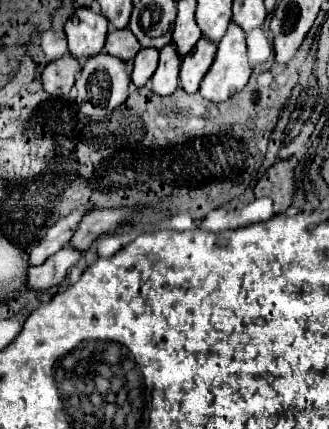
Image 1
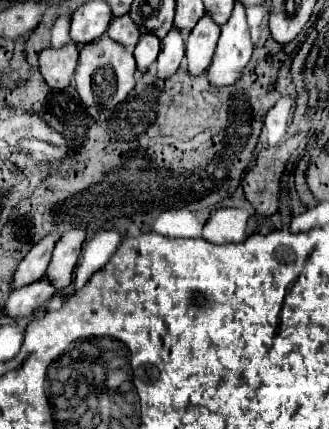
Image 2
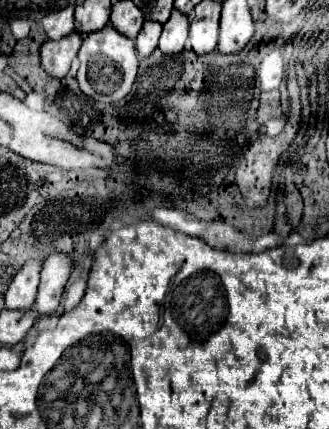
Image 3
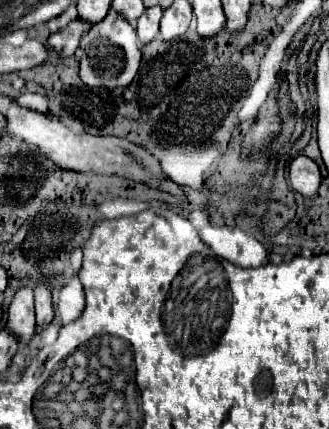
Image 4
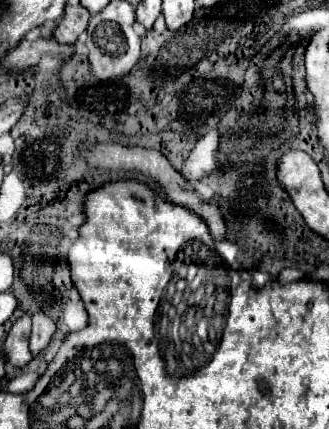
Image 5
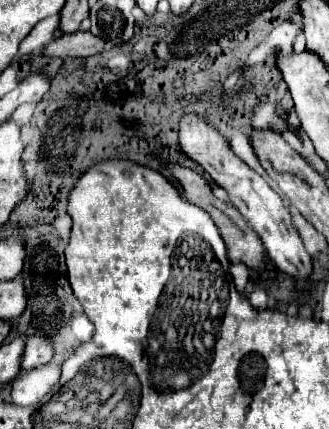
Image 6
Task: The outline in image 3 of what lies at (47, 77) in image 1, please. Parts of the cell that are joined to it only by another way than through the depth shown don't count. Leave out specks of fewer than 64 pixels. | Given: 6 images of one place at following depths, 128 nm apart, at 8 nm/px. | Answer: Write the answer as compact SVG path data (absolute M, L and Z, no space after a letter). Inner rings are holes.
M72 32L62 40L46 40L40 48L40 62L44 72L52 78L62 80L68 74L70 64L80 50L80 44L82 36L78 32Z

